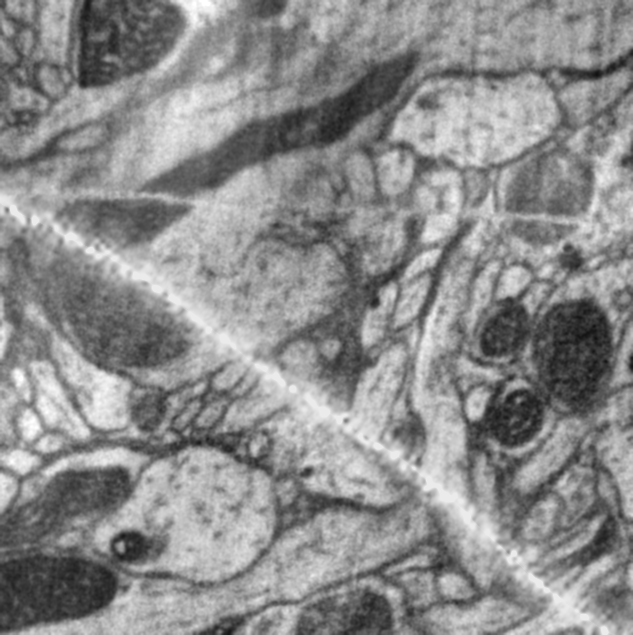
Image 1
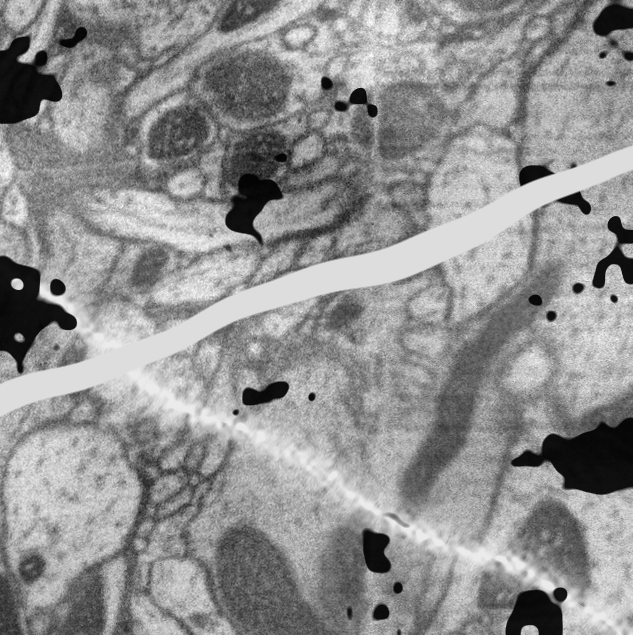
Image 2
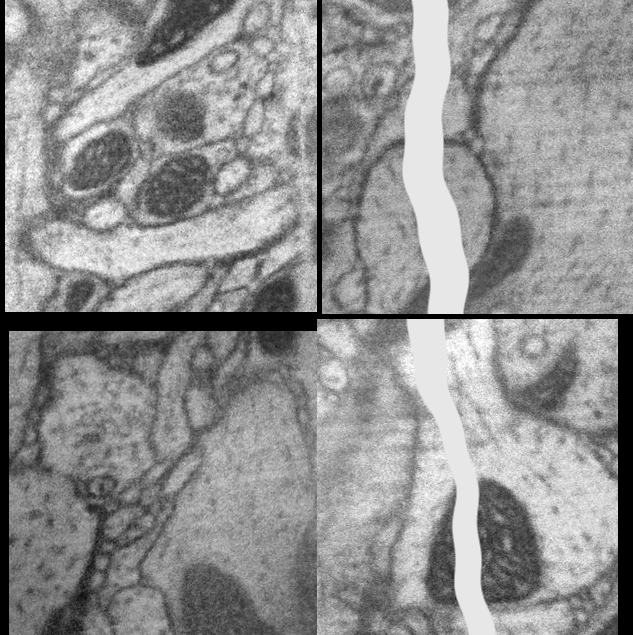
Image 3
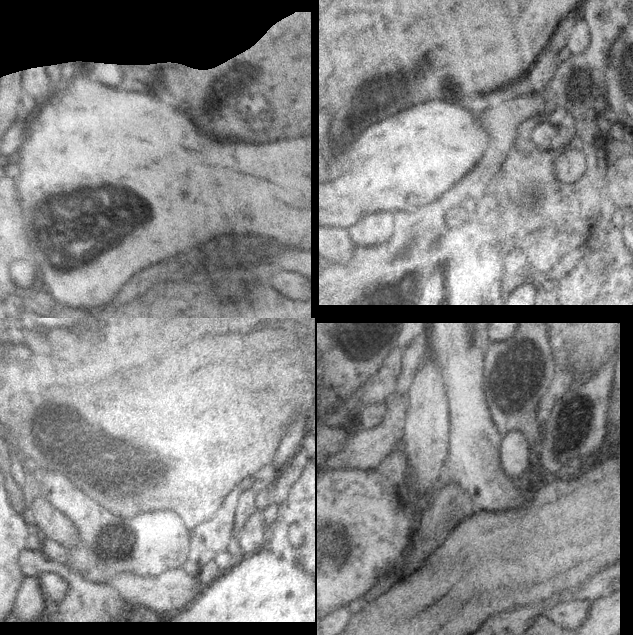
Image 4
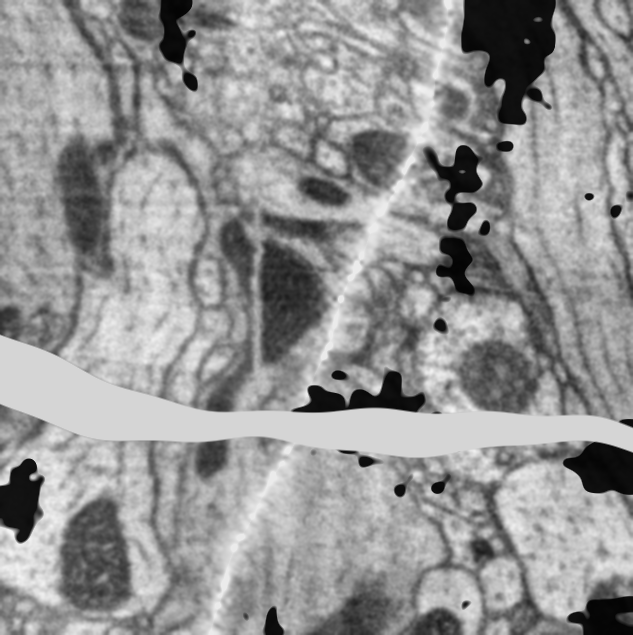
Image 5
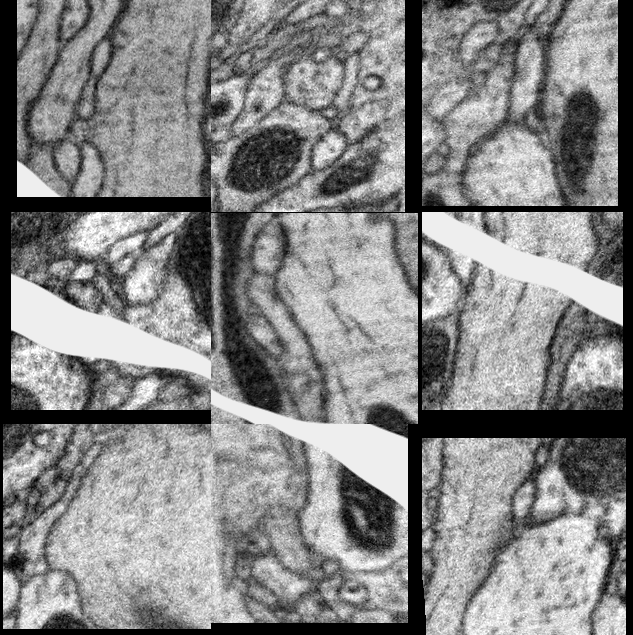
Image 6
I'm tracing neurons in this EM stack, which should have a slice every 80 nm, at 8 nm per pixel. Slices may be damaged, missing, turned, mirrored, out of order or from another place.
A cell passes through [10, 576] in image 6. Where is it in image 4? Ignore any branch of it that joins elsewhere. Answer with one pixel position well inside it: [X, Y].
[172, 593]

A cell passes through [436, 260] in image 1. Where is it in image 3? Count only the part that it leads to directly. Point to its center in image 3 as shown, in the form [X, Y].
[242, 271]

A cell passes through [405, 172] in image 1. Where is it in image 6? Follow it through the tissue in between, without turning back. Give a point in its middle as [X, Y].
[269, 250]

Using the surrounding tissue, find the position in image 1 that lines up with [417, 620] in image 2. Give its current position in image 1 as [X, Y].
[69, 147]

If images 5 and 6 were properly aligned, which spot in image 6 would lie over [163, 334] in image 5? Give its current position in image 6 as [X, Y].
[312, 298]

